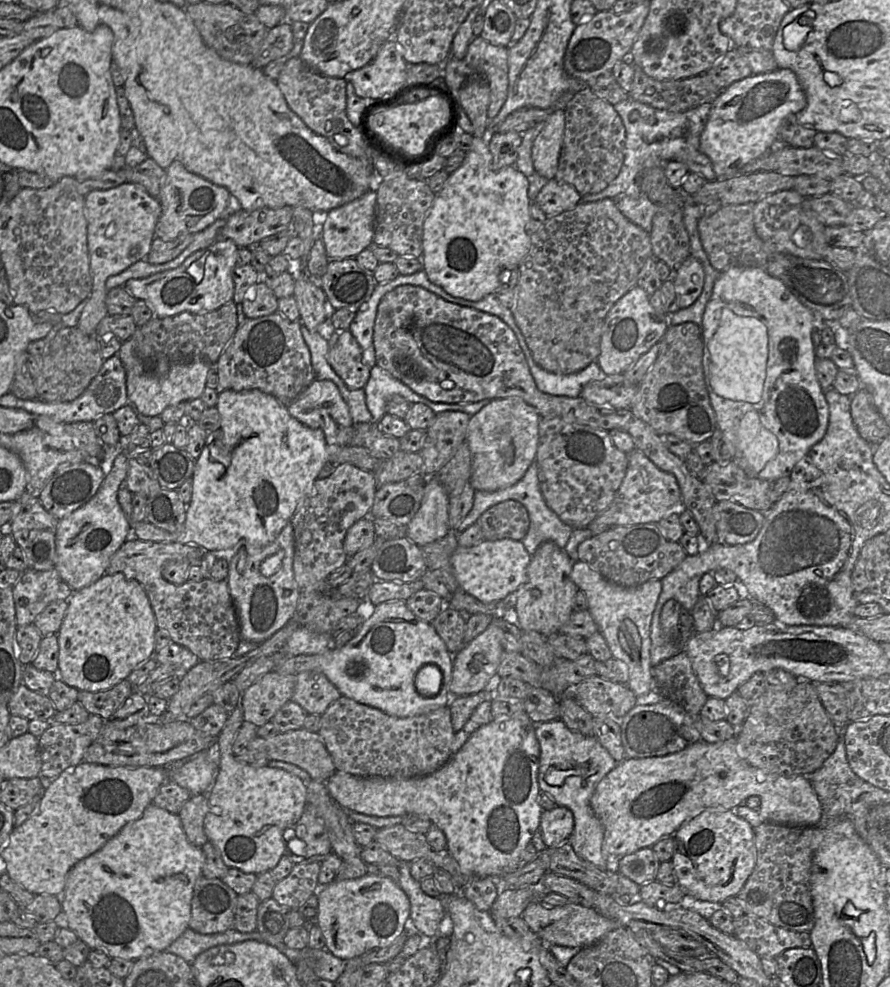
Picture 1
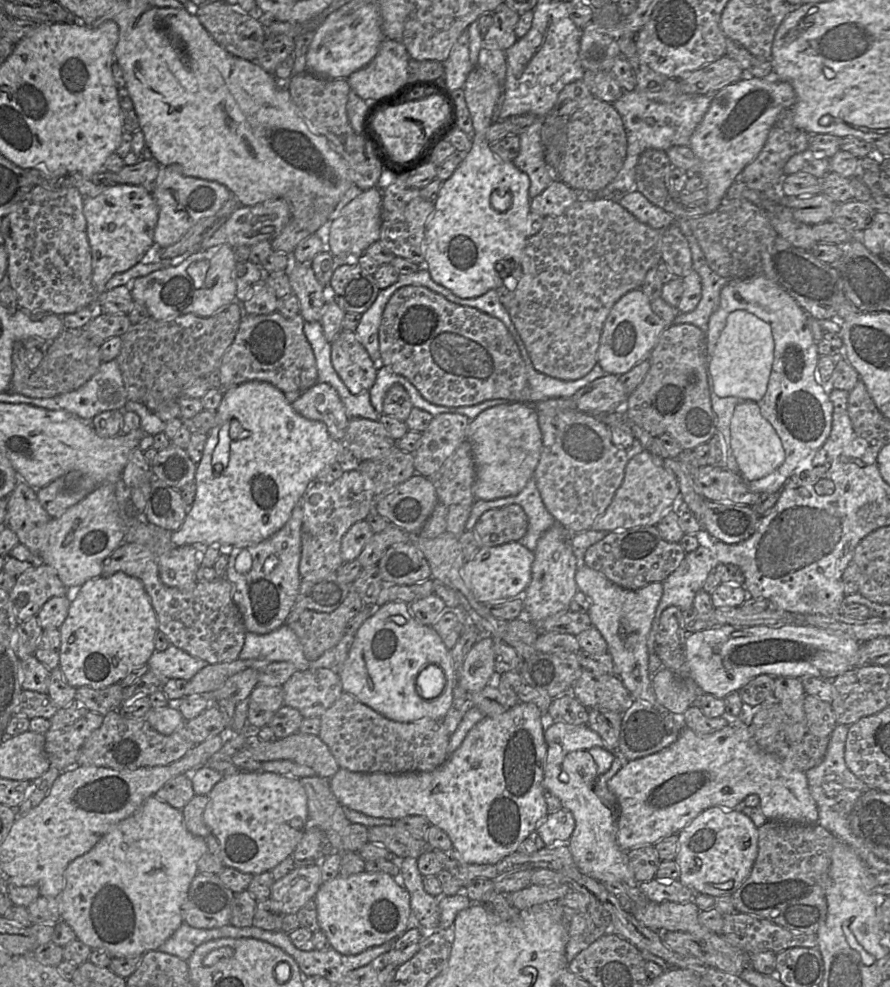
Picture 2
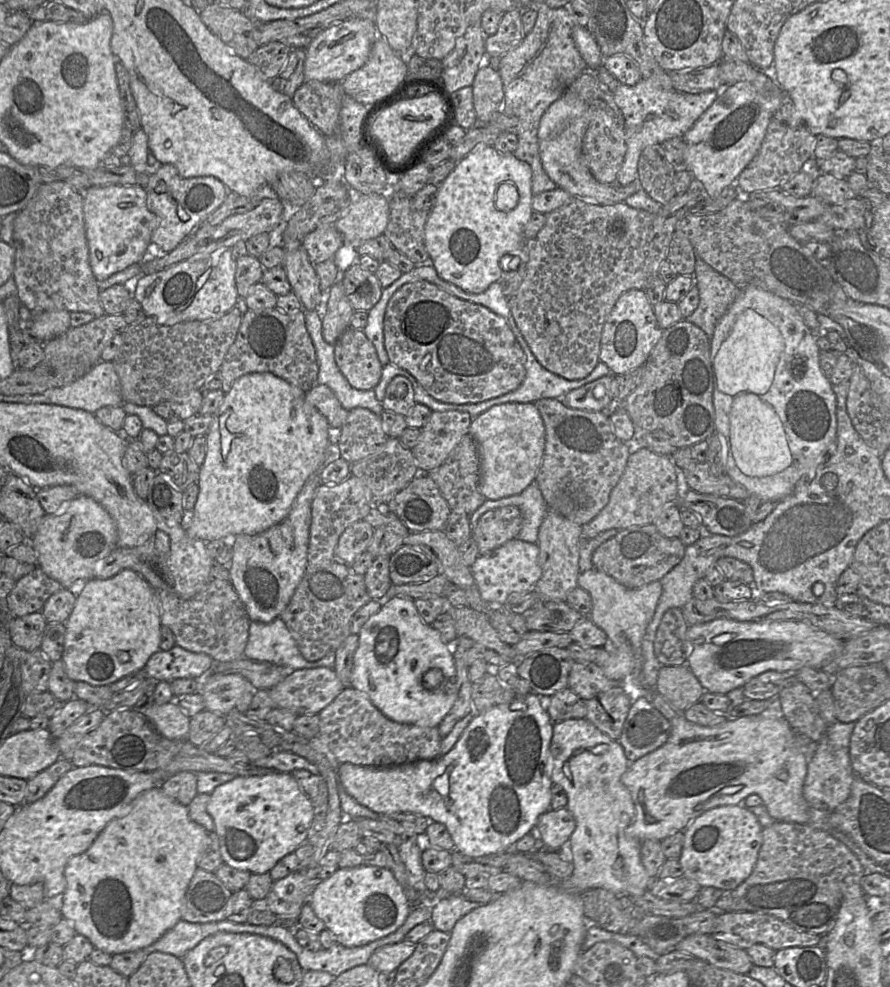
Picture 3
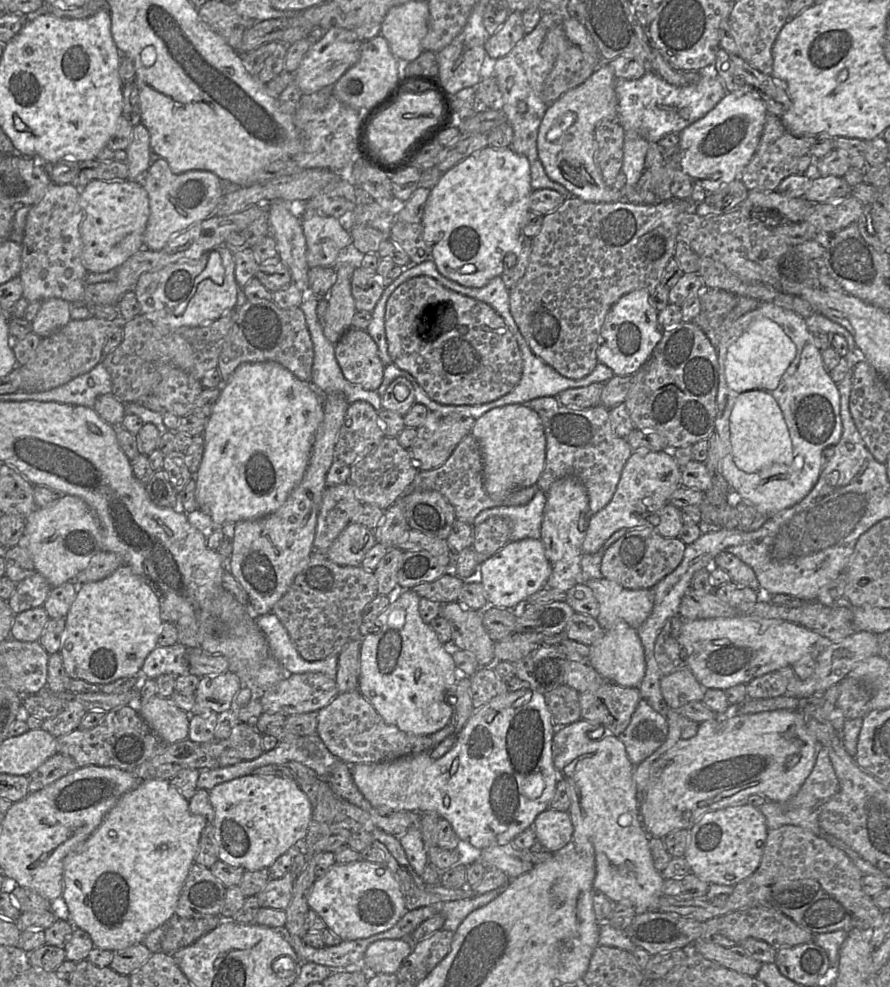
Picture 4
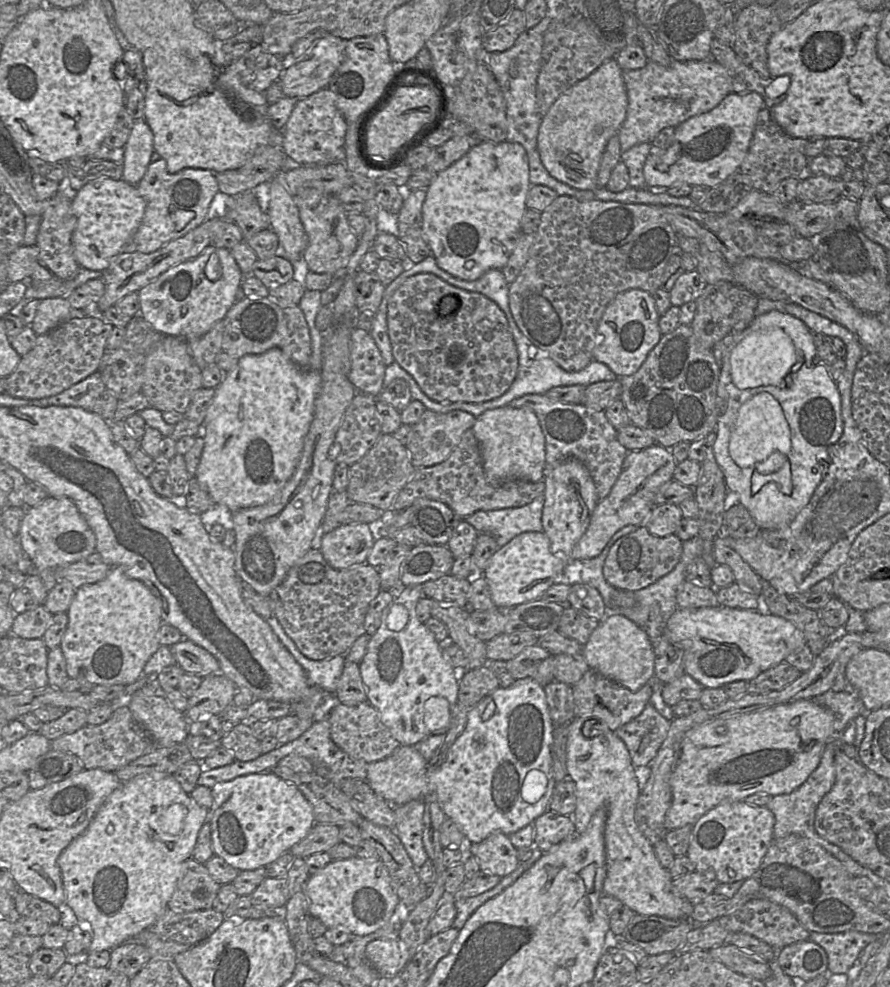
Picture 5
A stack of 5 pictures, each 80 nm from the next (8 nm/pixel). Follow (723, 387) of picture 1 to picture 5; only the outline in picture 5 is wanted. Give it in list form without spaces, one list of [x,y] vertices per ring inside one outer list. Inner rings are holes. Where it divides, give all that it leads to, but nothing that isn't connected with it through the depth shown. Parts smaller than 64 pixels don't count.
[[[781,328],[752,332],[730,352],[731,378],[739,389],[778,386],[796,362],[793,341]]]

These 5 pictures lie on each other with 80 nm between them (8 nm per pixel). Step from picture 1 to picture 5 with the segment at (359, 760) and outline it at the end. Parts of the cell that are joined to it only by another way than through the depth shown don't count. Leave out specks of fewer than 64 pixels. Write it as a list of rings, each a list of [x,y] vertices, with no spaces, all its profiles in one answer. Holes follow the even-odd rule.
[[[368,702],[355,706],[337,703],[329,712],[330,736],[333,742],[349,756],[367,763],[382,760],[401,744],[382,723],[377,710]]]

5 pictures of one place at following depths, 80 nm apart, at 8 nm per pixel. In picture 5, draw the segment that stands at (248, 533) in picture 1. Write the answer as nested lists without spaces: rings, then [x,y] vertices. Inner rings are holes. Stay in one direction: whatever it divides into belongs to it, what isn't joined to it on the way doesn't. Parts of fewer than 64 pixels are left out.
[[[271,348],[261,354],[242,356],[233,369],[225,373],[223,381],[215,388],[215,394],[201,425],[205,428],[204,448],[195,476],[200,486],[208,492],[215,504],[225,504],[234,512],[242,508],[256,507],[271,501],[293,475],[300,459],[305,436],[314,417],[314,402],[320,391],[321,373],[311,368],[300,368],[294,364],[279,348]]]

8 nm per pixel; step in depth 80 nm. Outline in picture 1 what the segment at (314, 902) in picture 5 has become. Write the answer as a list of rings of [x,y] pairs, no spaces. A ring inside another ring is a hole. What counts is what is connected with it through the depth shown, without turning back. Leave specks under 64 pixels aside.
[[[367,873],[359,878],[334,880],[321,886],[317,895],[316,925],[325,938],[324,949],[340,959],[349,960],[388,947],[405,933],[410,901],[400,885],[389,877]]]

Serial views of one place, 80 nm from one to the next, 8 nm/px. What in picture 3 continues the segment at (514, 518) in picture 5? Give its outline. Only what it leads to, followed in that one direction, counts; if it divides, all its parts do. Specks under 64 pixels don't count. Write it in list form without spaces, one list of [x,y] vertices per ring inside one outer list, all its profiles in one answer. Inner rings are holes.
[[[536,481],[530,483],[520,494],[497,500],[486,499],[469,515],[471,526],[473,527],[486,511],[507,505],[517,506],[522,513],[522,527],[516,538],[530,543],[537,543],[540,525],[549,508]]]

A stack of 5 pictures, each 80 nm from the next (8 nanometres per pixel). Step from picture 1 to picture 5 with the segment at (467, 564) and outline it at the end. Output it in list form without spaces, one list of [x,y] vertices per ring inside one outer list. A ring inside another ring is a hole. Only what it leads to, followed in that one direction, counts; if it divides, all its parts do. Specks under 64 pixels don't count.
[[[544,531],[523,532],[511,539],[489,558],[481,574],[486,579],[495,607],[513,608],[538,600],[552,584],[565,580],[577,564],[567,563],[559,554],[553,554],[550,540]]]

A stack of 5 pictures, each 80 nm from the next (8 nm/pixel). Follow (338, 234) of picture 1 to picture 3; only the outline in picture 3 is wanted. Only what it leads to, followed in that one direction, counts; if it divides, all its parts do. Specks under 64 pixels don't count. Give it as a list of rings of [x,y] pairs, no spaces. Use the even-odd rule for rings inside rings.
[[[362,194],[356,202],[350,203],[334,226],[342,234],[344,243],[357,250],[364,241],[384,233],[389,211],[389,202],[381,194]]]

